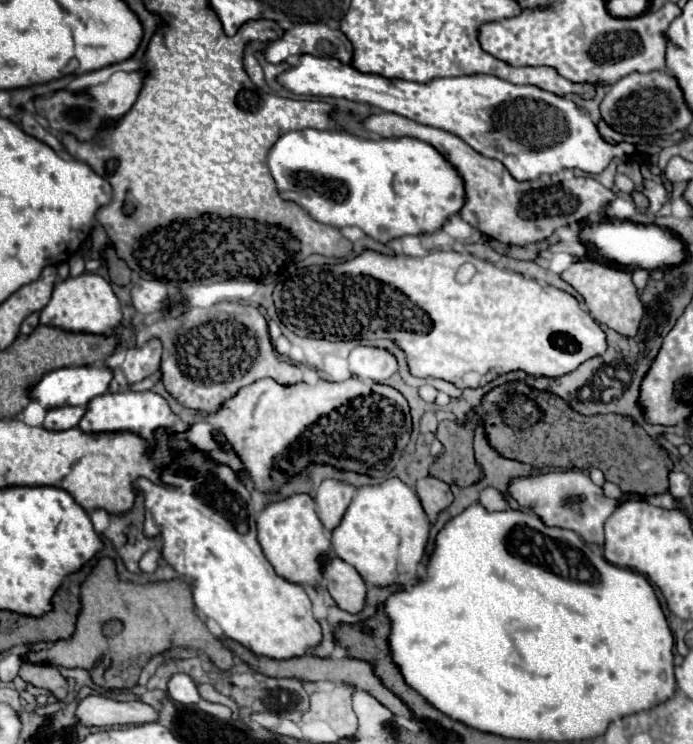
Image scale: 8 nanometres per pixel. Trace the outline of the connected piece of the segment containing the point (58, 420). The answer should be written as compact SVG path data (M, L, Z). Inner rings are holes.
M63 406L53 408L45 416L45 428L47 430L69 430L79 426L79 420L85 416L87 406Z

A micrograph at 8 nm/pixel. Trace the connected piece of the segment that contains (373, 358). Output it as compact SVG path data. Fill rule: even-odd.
M357 346L349 354L349 372L359 380L383 382L397 372L397 360L387 350Z

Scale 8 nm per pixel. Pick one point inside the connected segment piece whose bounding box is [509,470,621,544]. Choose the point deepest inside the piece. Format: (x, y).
(569, 499)

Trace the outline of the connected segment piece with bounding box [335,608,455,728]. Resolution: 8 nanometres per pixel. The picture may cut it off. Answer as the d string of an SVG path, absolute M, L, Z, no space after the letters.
M381 608L369 618L369 620L363 620L363 622L357 622L357 624L341 624L339 630L335 632L335 644L343 646L347 650L347 654L351 658L357 658L357 660L365 660L373 666L373 672L375 676L379 676L379 680L383 680L383 684L395 692L395 696L399 696L407 708L413 712L413 716L421 716L423 720L431 720L435 724L439 724L443 728L443 722L455 722L451 718L447 718L445 714L441 714L439 710L435 710L423 696L419 696L413 688L409 688L403 680L403 676L399 674L397 666L391 662L391 656L389 656L389 648L387 648L387 636L389 636L389 620L387 616L381 612Z

